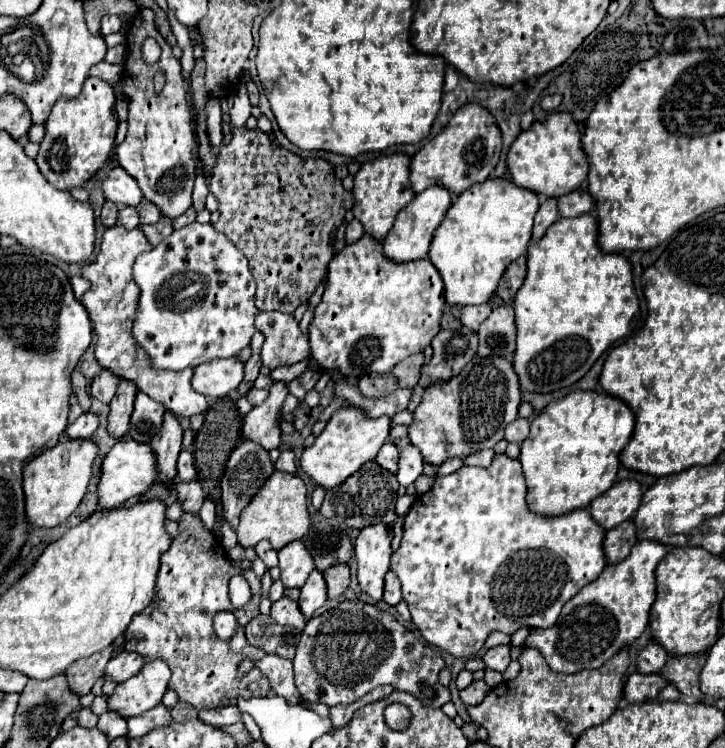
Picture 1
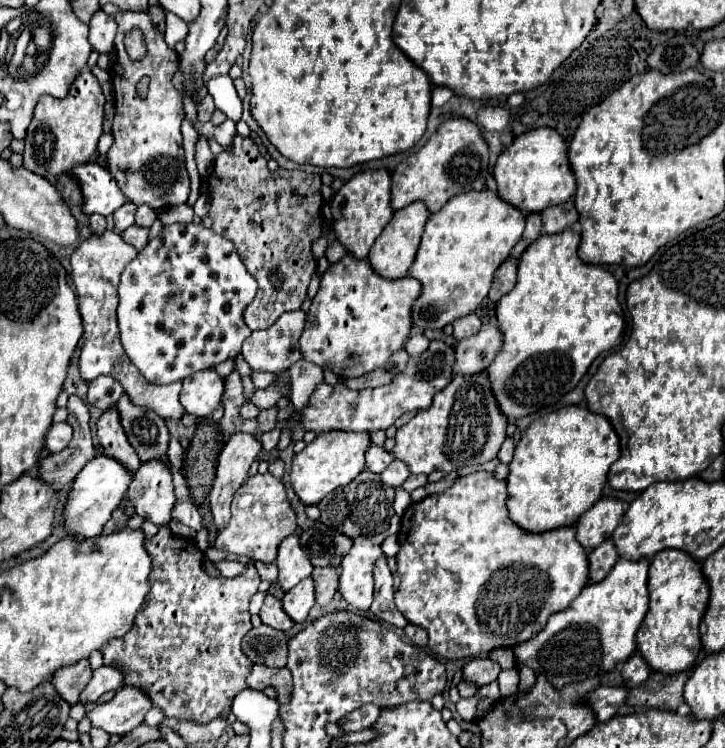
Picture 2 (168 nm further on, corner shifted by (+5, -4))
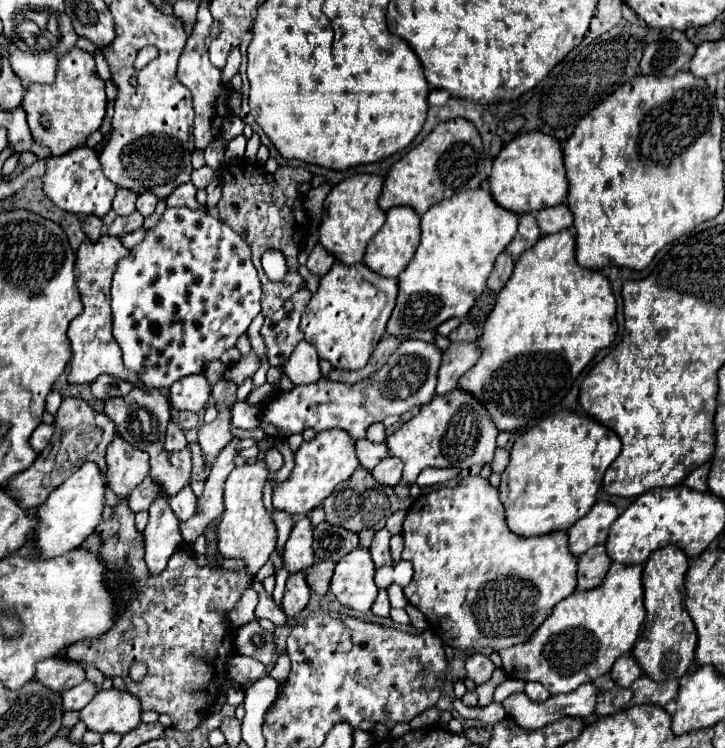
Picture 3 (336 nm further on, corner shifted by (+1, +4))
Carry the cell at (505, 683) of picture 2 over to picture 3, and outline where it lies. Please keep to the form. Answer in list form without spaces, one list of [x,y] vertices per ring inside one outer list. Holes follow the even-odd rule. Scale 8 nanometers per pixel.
[[[588,682],[576,688],[576,692],[550,696],[544,702],[532,702],[524,692],[516,692],[510,694],[502,704],[522,728],[538,730],[552,724],[554,720],[560,720],[562,716],[592,716],[598,702],[598,694],[600,690],[592,682]]]

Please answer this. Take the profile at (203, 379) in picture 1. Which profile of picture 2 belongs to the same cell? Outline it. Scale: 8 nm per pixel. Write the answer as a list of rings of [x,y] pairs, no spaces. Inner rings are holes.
[[[210,368],[182,380],[180,404],[186,414],[204,418],[210,416],[220,406],[222,392],[224,392],[224,380]]]

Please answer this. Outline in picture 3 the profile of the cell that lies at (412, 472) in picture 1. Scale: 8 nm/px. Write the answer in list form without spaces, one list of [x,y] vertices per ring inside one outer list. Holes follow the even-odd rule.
[[[388,456],[372,470],[372,474],[374,474],[376,482],[382,486],[396,486],[402,478],[402,468],[404,468],[404,464],[400,458]]]

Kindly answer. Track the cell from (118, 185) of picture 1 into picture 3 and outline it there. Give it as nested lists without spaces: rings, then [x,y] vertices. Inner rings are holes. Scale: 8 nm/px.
[[[80,146],[68,152],[66,156],[48,158],[48,170],[44,176],[44,192],[58,208],[66,212],[80,214],[80,216],[88,216],[88,214],[104,216],[112,208],[116,190],[118,188],[104,176],[104,170],[100,166],[100,160],[94,148]]]

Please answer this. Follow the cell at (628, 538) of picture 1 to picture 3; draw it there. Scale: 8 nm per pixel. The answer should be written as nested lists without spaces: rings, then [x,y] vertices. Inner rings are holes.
[[[604,544],[592,546],[578,560],[578,588],[590,590],[590,588],[600,586],[610,564],[612,564],[612,558],[608,556],[606,546]]]

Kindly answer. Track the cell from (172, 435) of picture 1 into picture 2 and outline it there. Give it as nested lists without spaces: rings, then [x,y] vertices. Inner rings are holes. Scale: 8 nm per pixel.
[[[158,460],[144,462],[136,472],[127,497],[134,502],[136,514],[156,526],[170,524],[170,512],[176,502],[170,470]]]

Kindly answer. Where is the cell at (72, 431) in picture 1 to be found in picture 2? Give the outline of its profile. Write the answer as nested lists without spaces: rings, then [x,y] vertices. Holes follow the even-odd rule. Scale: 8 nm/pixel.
[[[60,422],[60,424],[52,424],[48,428],[44,446],[48,452],[60,452],[68,446],[68,440],[72,440],[72,426],[66,422]]]

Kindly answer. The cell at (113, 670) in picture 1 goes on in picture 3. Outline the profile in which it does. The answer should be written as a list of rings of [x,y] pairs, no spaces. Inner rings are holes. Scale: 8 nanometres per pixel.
[[[84,680],[76,688],[62,694],[64,710],[82,710],[94,698],[96,692],[98,692],[98,686],[94,682],[90,682],[90,680]]]

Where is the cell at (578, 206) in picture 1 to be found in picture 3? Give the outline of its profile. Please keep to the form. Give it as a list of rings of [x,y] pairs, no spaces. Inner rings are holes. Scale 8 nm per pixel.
[[[558,204],[558,206],[550,206],[550,208],[542,208],[536,214],[540,232],[546,234],[554,234],[560,232],[564,228],[570,228],[574,224],[574,216],[570,212],[570,208],[566,204]]]

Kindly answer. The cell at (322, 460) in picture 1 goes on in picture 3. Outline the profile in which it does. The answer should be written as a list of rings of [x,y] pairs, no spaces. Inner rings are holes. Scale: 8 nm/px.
[[[344,430],[318,432],[314,440],[302,442],[302,446],[294,454],[294,460],[296,460],[296,466],[294,466],[290,478],[274,488],[274,498],[272,498],[274,508],[284,510],[288,514],[294,514],[294,512],[306,514],[312,508],[320,506],[324,502],[324,498],[330,496],[330,492],[340,482],[348,480],[352,476],[352,472],[360,466],[360,462],[356,458],[354,440]]]

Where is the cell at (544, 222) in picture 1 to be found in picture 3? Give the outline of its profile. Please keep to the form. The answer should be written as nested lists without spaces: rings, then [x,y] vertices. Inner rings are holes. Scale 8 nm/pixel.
[[[532,212],[520,216],[520,226],[518,226],[518,232],[514,236],[514,240],[508,244],[506,252],[512,254],[514,258],[518,258],[524,250],[532,248],[540,238],[540,228],[538,228],[538,222],[536,222],[536,216]]]

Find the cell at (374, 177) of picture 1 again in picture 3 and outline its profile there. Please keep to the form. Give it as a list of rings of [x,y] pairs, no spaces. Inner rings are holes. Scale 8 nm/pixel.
[[[358,174],[358,176],[342,180],[328,194],[328,198],[326,198],[328,216],[324,216],[322,226],[320,226],[320,244],[326,250],[334,252],[340,262],[344,262],[344,264],[362,262],[368,242],[386,222],[386,212],[378,206],[382,186],[384,186],[384,180],[380,176]]]

